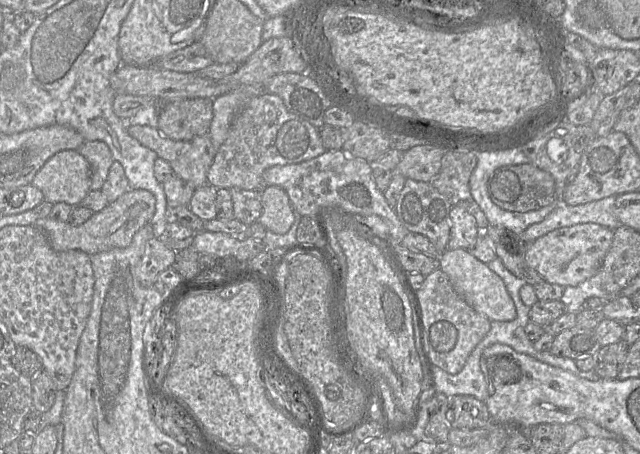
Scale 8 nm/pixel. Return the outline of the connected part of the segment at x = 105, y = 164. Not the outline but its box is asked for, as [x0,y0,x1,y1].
[78,141,114,190]

